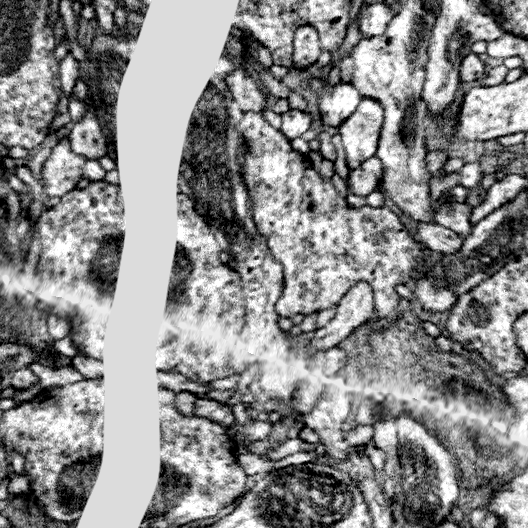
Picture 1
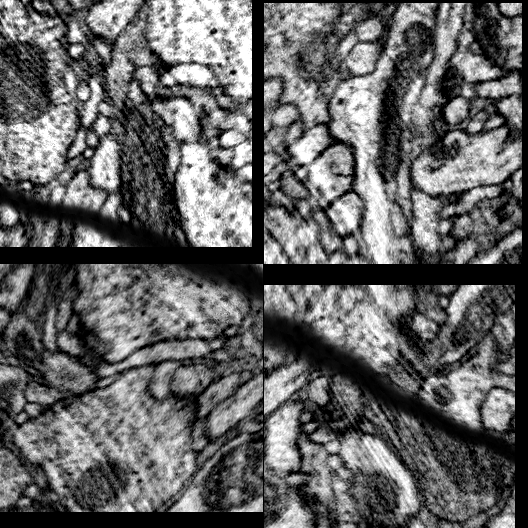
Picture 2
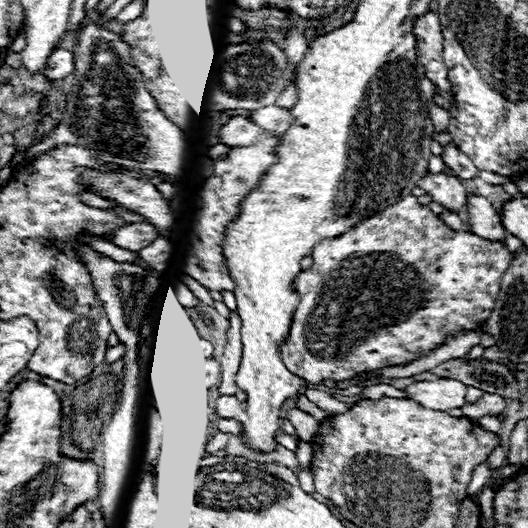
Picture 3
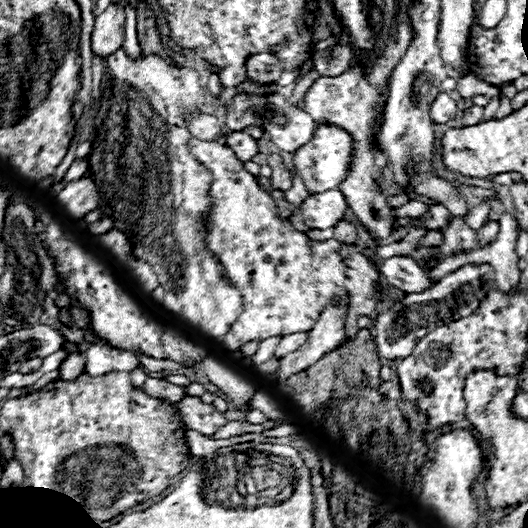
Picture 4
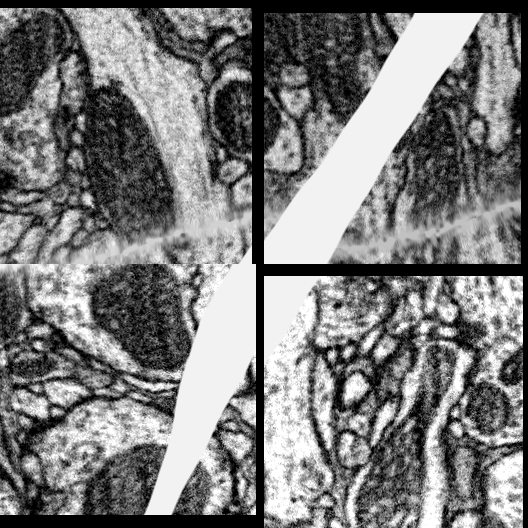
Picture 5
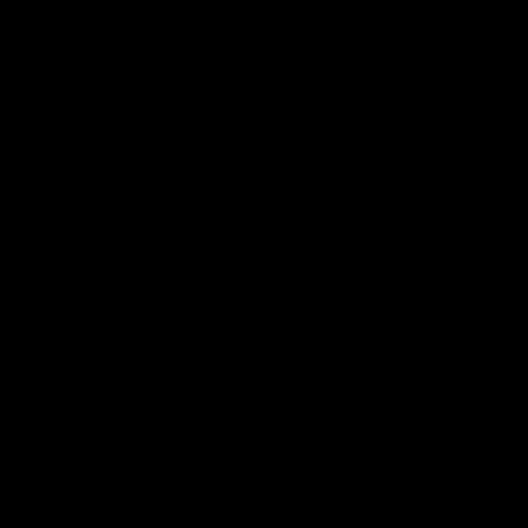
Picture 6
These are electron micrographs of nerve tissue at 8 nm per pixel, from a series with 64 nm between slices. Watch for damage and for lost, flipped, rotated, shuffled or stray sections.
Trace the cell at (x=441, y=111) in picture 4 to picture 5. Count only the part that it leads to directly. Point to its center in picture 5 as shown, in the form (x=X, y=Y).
(x=476, y=128)

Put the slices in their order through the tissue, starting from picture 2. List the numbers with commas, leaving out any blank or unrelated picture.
2, 1, 4, 3, 5

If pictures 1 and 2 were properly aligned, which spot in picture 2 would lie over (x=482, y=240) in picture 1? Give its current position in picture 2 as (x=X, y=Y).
(x=452, y=322)

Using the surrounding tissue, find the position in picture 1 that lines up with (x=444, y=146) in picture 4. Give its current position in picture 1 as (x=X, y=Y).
(x=472, y=106)

